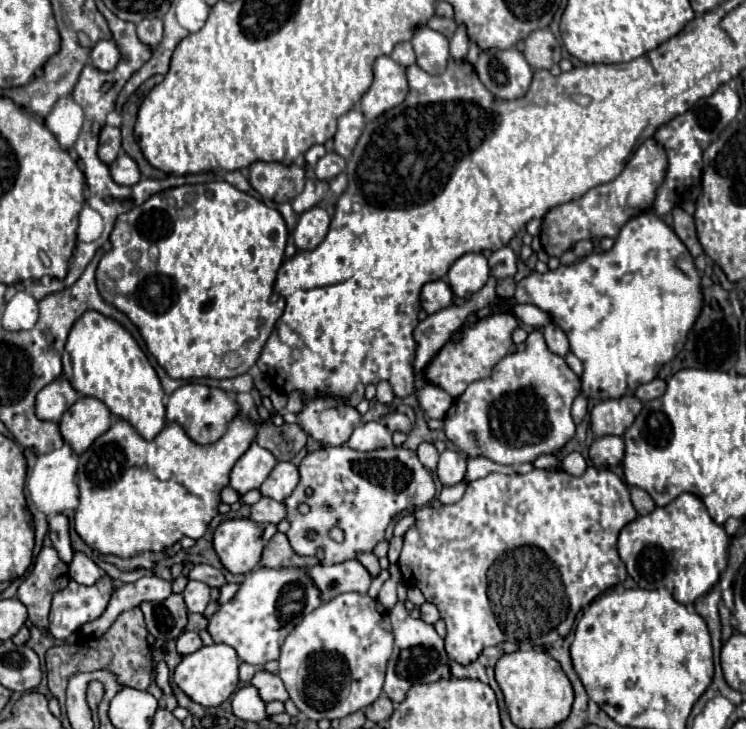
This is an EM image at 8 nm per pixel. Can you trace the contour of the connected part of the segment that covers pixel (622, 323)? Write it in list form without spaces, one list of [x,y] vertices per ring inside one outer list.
[[[642,213],[642,215],[630,219],[630,221],[622,227],[620,235],[616,237],[614,247],[612,247],[610,251],[606,251],[606,253],[588,255],[588,257],[584,257],[582,261],[578,261],[576,265],[570,265],[570,267],[560,265],[556,271],[548,271],[548,273],[544,273],[544,275],[532,271],[528,277],[524,277],[524,279],[518,283],[514,299],[516,299],[516,303],[532,303],[532,305],[538,305],[542,311],[546,311],[546,313],[552,315],[552,321],[566,333],[568,341],[570,341],[570,351],[584,363],[584,373],[582,373],[582,377],[580,377],[580,379],[582,379],[582,395],[584,395],[586,399],[596,399],[596,401],[606,401],[606,399],[618,399],[618,397],[624,397],[624,395],[632,395],[638,385],[652,381],[652,379],[658,375],[660,367],[662,367],[664,363],[672,361],[672,359],[680,353],[680,349],[684,349],[684,347],[680,347],[680,345],[684,345],[686,335],[688,335],[690,327],[694,325],[694,321],[696,321],[696,317],[698,317],[698,313],[700,313],[700,307],[702,307],[700,275],[698,275],[696,267],[694,267],[692,255],[688,253],[688,249],[684,247],[684,243],[676,237],[676,233],[674,233],[660,217],[656,217],[654,213]]]

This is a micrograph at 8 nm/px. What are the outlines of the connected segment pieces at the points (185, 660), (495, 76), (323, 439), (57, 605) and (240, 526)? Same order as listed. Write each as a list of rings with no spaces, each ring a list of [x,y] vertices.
[[[214,643],[198,649],[196,653],[184,655],[174,671],[174,681],[192,701],[204,707],[218,707],[238,689],[238,663],[238,655],[232,647]]]
[[[516,49],[482,51],[476,63],[476,73],[492,95],[506,101],[524,97],[534,77],[524,55]]]
[[[322,395],[304,403],[298,415],[302,429],[322,445],[344,445],[362,421],[354,407],[348,407],[344,399]]]
[[[102,575],[102,579],[92,587],[84,587],[84,585],[78,585],[76,581],[70,581],[66,589],[62,589],[54,595],[54,601],[52,601],[52,609],[50,609],[50,633],[52,633],[52,637],[66,641],[84,623],[98,619],[104,613],[112,591],[114,591],[112,579],[108,575]]]
[[[228,519],[214,531],[214,549],[234,575],[250,573],[262,557],[262,527],[250,519]]]

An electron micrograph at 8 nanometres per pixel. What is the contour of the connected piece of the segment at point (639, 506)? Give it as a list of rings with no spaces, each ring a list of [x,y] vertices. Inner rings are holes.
[[[630,487],[630,493],[632,493],[632,503],[634,503],[638,515],[648,515],[648,513],[652,513],[652,509],[656,509],[652,497],[644,489]]]

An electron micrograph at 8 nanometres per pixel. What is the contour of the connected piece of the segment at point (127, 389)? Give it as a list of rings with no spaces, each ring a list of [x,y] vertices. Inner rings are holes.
[[[86,311],[68,335],[62,365],[62,377],[68,379],[78,395],[102,401],[114,417],[128,421],[146,441],[152,441],[166,425],[164,391],[158,375],[146,353],[120,323],[96,311]]]

